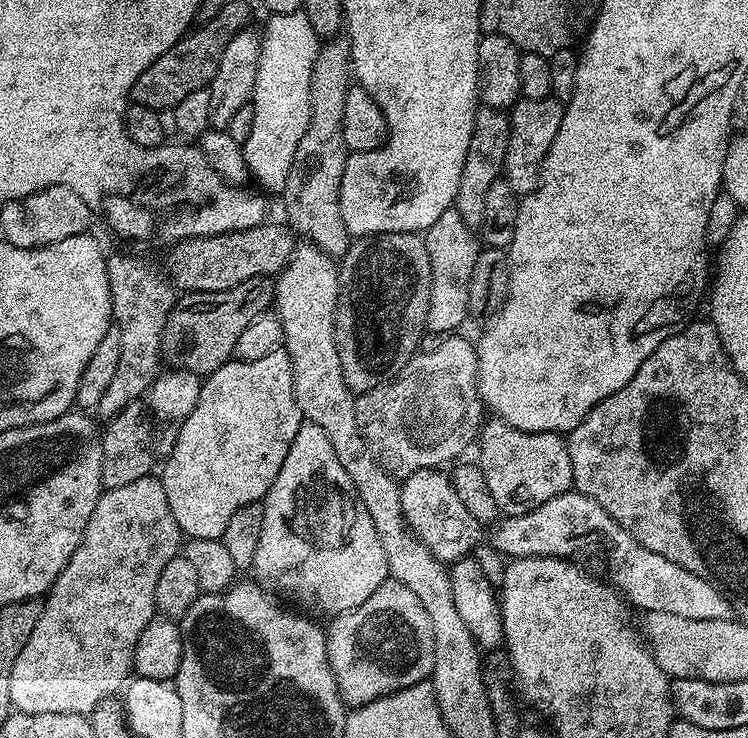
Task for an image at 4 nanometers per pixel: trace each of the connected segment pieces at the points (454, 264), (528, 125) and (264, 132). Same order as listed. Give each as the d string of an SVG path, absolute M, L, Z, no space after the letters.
M456 207L445 210L423 233L426 254L430 254L430 310L426 310L427 331L452 334L469 319L470 274L482 247L473 225L462 222Z
M547 96L546 98L523 98L516 101L510 109L508 121L510 122L510 142L506 146L506 162L502 173L503 180L513 188L516 195L523 198L529 192L533 192L540 184L540 167L558 134L558 126L562 126L562 114L564 113L564 104L561 101Z
M303 10L290 14L272 14L267 18L268 25L262 28L260 37L258 74L250 101L254 110L254 126L250 126L250 138L246 138L242 147L249 177L253 181L257 180L265 193L280 194L286 186L286 177L290 175L294 150L298 150L298 142L302 142L302 134L306 134L306 126L310 126L310 70L314 70L314 58L320 53L322 40L314 34L314 26L310 26L310 18L306 18Z

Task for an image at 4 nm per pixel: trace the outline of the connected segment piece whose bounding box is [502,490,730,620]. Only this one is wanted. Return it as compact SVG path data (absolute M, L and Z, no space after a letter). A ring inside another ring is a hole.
M569 490L550 498L550 502L542 502L542 506L526 514L509 516L503 522L502 552L505 557L584 558L580 556L601 552L608 567L607 579L633 609L680 612L682 618L729 619L730 602L717 585L690 574L690 570L682 570L682 566L670 562L670 558L662 558L662 554L654 554L654 550L646 550L646 546L622 530L622 526L618 526L618 522L614 522L614 518L610 518L610 514L606 514L606 510L602 510L602 506L590 496Z

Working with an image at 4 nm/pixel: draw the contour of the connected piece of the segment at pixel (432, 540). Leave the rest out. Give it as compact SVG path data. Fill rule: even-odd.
M423 468L410 474L400 484L402 514L408 528L420 540L434 558L445 562L463 560L477 544L481 543L482 525L466 510L452 486L451 479L443 471Z

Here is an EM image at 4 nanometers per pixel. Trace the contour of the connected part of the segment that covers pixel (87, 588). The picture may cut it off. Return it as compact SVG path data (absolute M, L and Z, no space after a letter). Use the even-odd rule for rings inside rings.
M157 475L101 491L78 550L48 589L38 626L26 638L26 646L22 646L22 654L18 654L14 670L10 670L13 709L26 714L88 716L102 701L115 697L133 671L132 659L142 630L157 615L154 590L158 590L158 577L181 548L182 533L174 514L170 514L165 486Z

